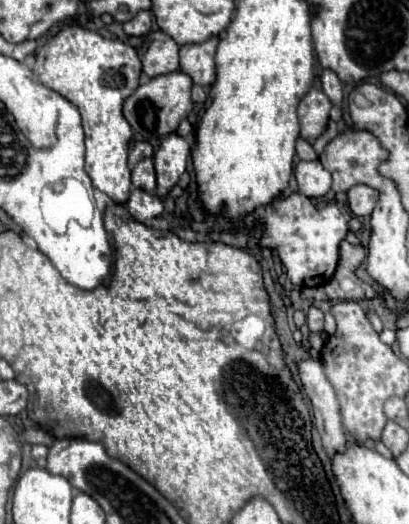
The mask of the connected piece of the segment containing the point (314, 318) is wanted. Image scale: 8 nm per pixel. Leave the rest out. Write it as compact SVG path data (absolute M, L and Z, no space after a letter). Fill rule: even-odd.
M309 308L309 312L307 312L307 326L309 326L309 330L313 334L319 334L323 340L329 338L325 328L323 328L323 312L319 308Z

